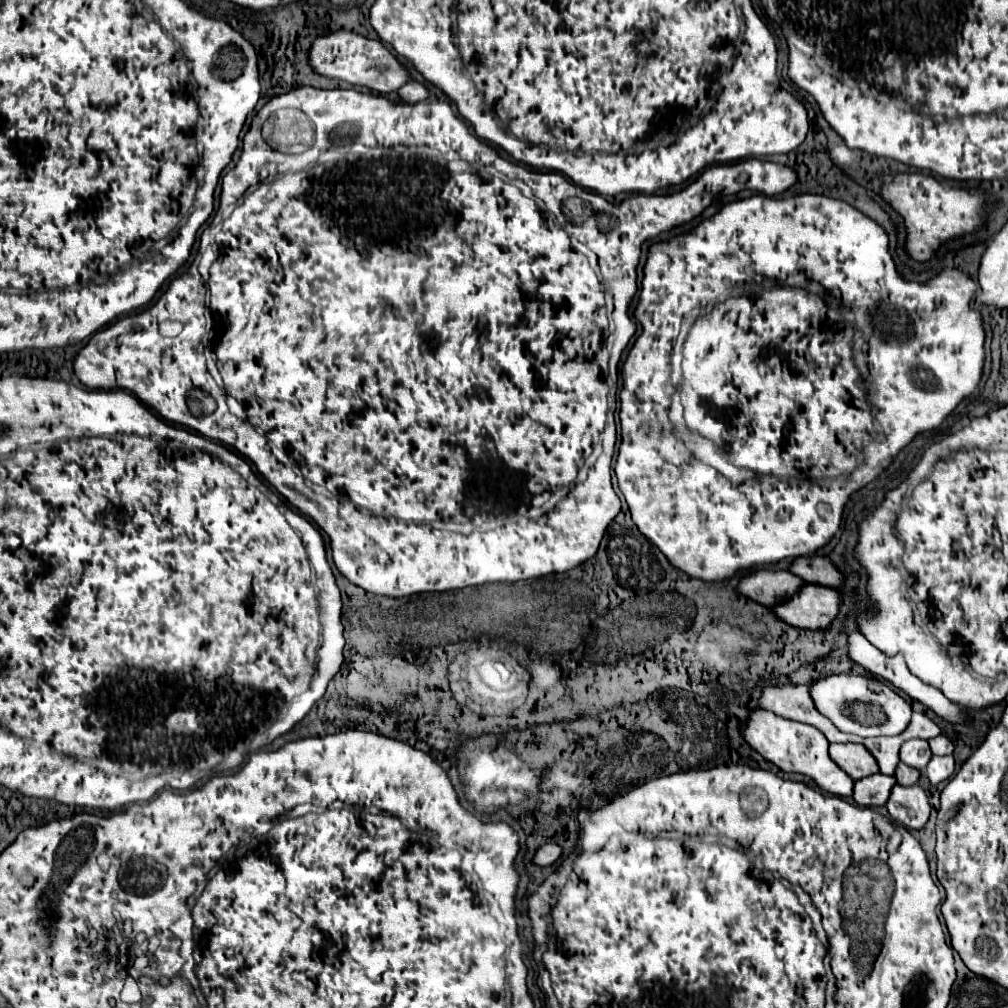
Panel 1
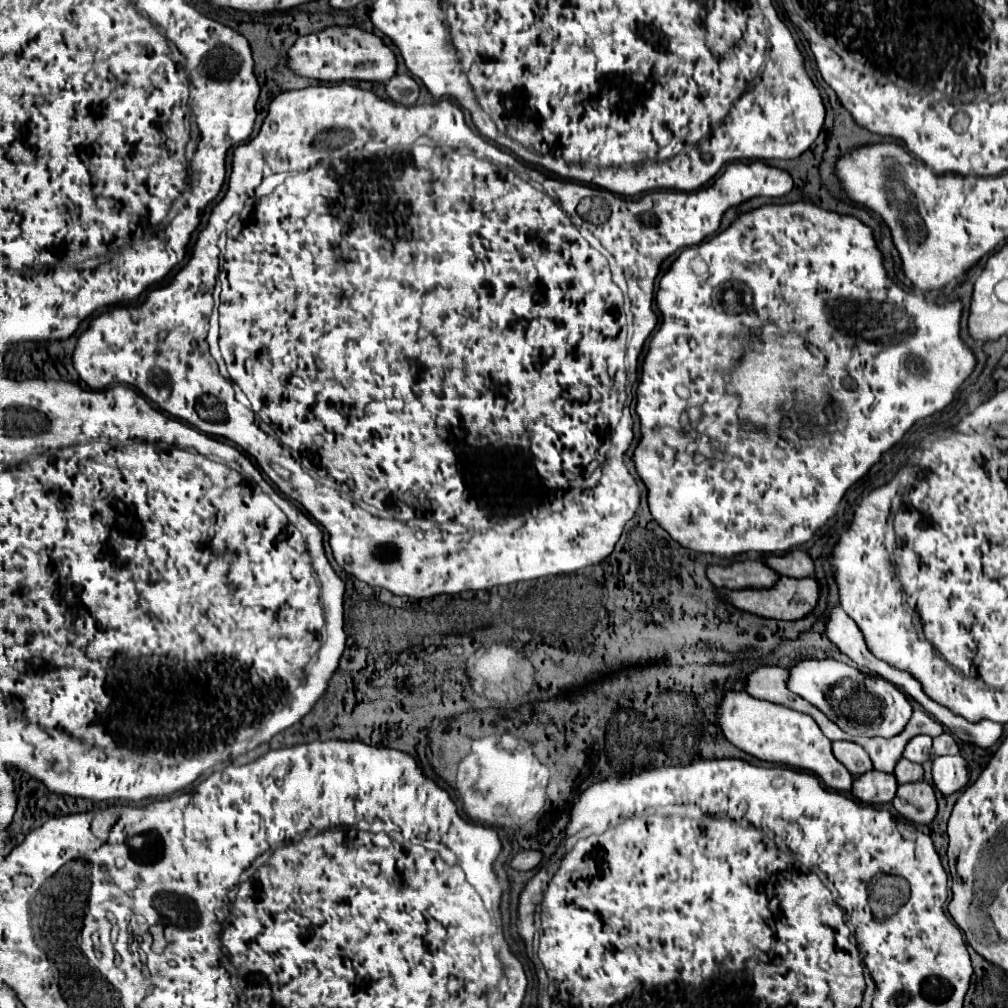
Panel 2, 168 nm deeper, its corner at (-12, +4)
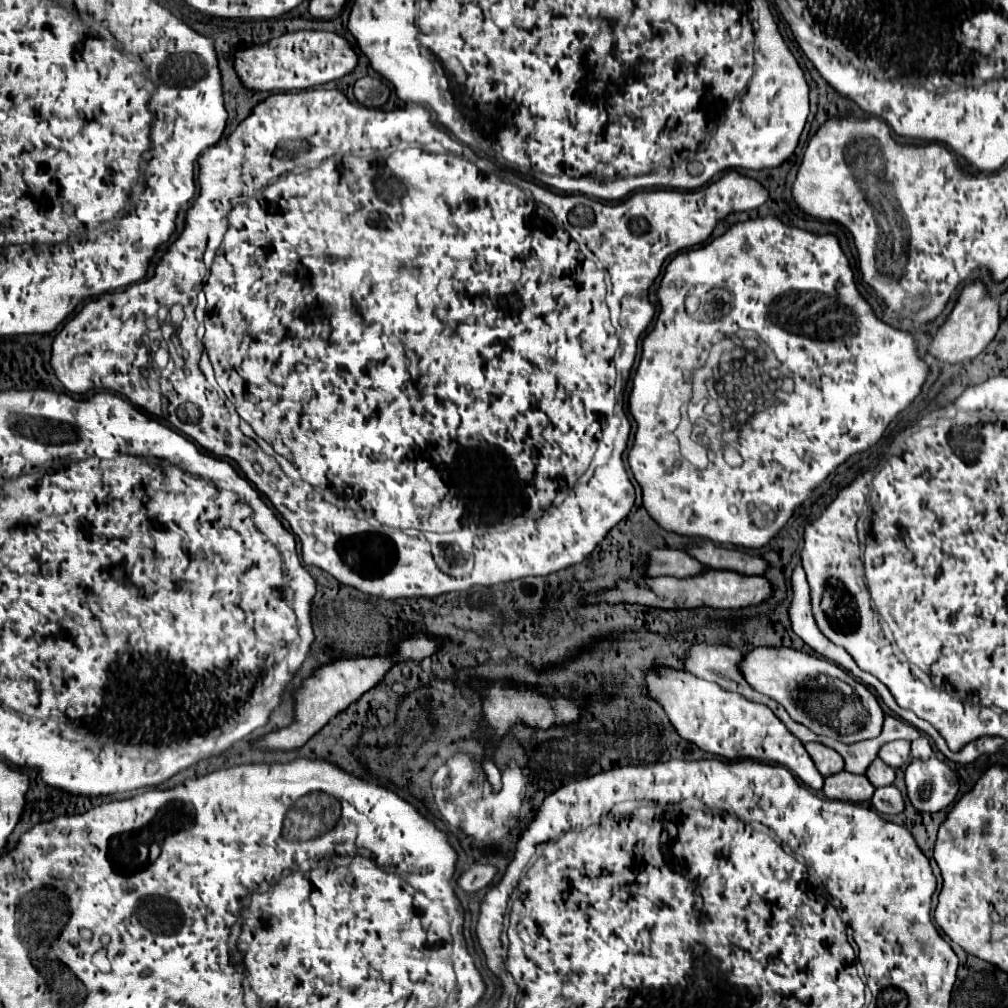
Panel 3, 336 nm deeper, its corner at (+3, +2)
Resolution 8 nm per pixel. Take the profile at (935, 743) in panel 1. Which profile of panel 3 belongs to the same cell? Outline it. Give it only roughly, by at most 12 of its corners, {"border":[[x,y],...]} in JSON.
{"border":[[921,736],[911,742],[911,756],[931,758],[931,744]]}

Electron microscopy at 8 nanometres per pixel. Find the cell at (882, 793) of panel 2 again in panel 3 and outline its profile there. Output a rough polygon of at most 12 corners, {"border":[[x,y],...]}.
{"border":[[837,772],[825,778],[831,800],[865,802],[875,788],[863,774]]}

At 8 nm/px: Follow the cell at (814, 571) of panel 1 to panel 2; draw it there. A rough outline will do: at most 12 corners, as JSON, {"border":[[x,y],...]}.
{"border":[[804,550],[768,556],[780,576],[814,576],[814,560]]}

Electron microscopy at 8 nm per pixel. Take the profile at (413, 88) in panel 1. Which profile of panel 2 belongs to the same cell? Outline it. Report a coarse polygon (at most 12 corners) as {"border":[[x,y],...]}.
{"border":[[412,76],[386,82],[386,92],[396,104],[412,106],[420,84]]}

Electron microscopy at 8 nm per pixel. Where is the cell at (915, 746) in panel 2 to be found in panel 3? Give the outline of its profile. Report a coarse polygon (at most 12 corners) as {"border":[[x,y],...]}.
{"border":[[893,740],[879,750],[879,758],[901,768],[909,762],[909,742]]}

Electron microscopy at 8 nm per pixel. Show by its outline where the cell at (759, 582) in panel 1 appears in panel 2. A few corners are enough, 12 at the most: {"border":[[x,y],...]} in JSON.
{"border":[[762,560],[710,566],[718,588],[772,588],[780,574]]}

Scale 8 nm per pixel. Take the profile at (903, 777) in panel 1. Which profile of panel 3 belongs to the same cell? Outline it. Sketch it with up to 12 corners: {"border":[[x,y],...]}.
{"border":[[879,758],[871,762],[865,776],[875,788],[891,786],[893,768]]}

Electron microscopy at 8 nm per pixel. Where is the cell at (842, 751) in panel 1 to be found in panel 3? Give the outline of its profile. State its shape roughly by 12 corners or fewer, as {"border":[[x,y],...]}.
{"border":[[803,744],[825,778],[843,770],[839,754],[823,744]]}

